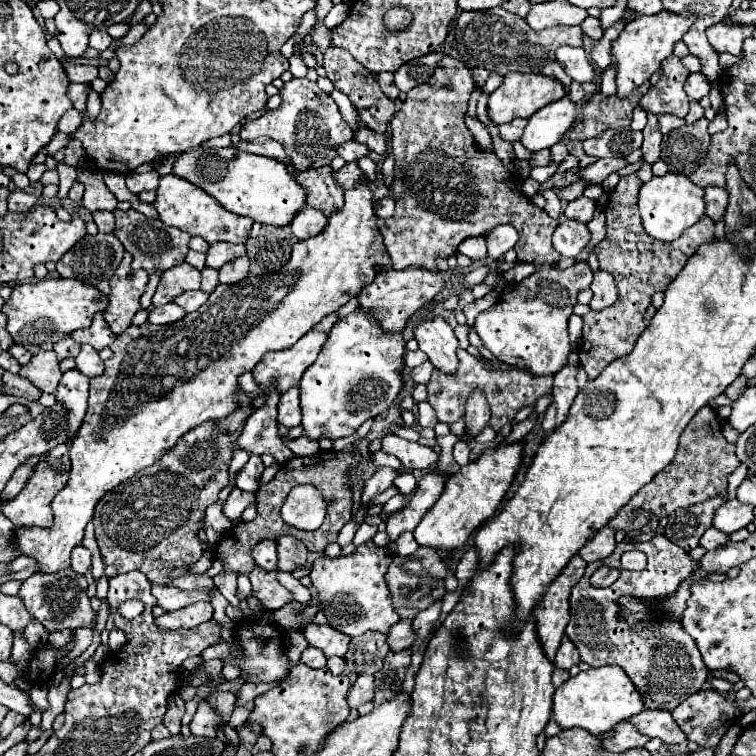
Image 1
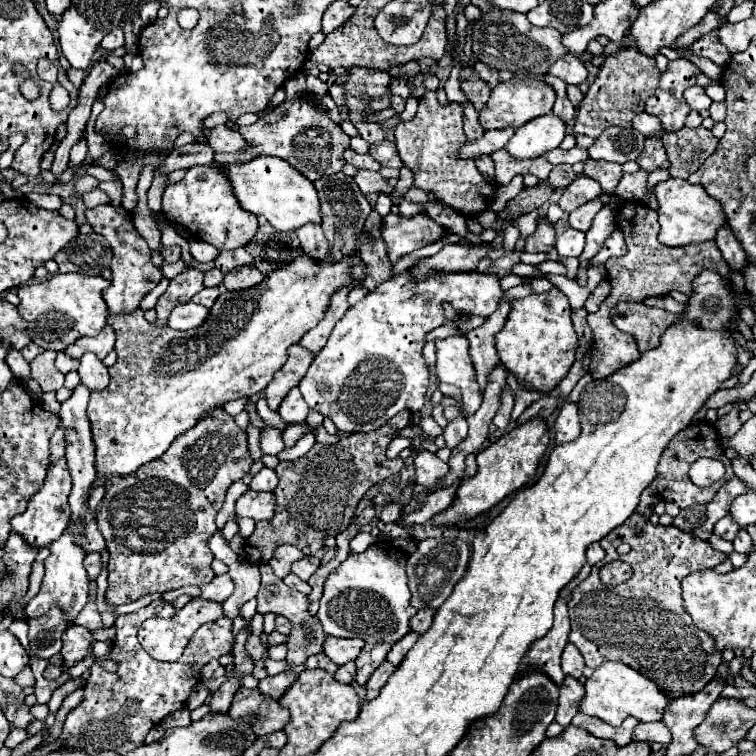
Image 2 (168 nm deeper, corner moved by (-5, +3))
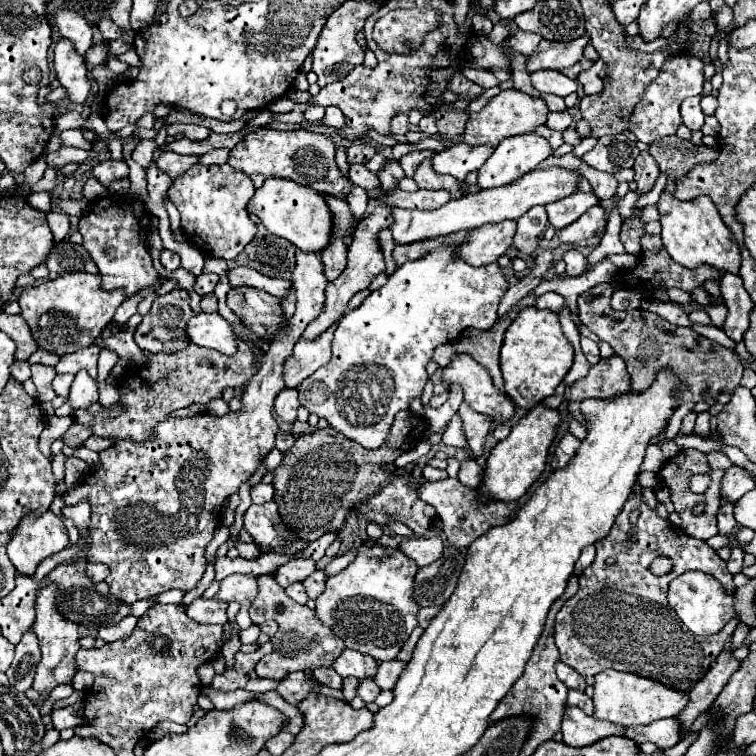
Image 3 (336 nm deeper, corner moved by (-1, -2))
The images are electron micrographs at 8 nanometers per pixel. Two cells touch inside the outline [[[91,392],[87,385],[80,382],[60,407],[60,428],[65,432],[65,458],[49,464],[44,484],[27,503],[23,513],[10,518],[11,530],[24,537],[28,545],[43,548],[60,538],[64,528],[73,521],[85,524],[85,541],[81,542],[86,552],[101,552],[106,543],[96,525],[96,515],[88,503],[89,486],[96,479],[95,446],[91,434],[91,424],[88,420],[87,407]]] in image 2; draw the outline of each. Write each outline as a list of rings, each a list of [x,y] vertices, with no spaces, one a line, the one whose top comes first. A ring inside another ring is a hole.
[[[80,382],[60,407],[59,419],[60,428],[65,432],[65,458],[68,470],[72,476],[72,490],[70,490],[69,505],[71,509],[71,520],[82,521],[85,524],[85,541],[81,542],[86,552],[101,552],[105,549],[106,543],[102,533],[96,525],[96,515],[91,511],[88,503],[89,486],[93,485],[96,479],[95,469],[95,446],[91,434],[91,424],[88,420],[87,407],[90,401],[91,392],[87,385]]]
[[[62,458],[56,463],[49,464],[44,484],[27,503],[23,513],[10,518],[11,530],[24,537],[28,545],[43,548],[56,539],[60,538],[64,528],[71,522],[71,509],[69,505],[70,490],[72,490],[72,476],[66,458]]]

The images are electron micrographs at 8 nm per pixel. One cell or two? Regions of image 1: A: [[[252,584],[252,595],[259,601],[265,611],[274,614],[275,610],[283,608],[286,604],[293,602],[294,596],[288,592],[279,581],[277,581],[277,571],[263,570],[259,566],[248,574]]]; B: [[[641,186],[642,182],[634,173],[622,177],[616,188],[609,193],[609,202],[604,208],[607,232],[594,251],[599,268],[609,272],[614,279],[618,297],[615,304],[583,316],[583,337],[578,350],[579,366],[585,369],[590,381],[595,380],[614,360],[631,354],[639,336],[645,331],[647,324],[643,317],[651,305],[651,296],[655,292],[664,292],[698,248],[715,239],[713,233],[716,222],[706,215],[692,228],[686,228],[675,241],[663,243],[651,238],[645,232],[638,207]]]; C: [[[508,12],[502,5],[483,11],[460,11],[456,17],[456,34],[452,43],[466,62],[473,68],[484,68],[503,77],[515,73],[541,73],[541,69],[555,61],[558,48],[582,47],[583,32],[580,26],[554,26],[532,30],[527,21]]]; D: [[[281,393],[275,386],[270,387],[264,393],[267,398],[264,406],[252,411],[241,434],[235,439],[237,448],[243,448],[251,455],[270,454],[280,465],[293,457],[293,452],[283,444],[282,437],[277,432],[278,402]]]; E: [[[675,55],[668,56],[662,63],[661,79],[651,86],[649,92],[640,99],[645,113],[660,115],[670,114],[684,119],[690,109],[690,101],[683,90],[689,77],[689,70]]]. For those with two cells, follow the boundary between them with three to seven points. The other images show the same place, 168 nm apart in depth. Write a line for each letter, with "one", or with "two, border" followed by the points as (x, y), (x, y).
A: one
B: one
C: one
D: one
E: one

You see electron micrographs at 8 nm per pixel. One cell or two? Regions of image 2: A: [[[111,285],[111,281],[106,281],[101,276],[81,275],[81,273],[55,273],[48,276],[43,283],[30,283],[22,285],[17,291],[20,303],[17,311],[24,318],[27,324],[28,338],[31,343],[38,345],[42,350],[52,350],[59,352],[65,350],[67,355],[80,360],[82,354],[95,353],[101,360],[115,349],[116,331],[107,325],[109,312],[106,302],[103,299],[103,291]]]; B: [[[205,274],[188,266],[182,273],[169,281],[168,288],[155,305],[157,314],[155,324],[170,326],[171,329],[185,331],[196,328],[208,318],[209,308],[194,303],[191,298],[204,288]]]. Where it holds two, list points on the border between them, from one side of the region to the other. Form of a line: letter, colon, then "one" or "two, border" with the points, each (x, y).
A: two, border (106, 325), (100, 332), (94, 335), (80, 336), (65, 350)
B: two, border (191, 300), (178, 303), (169, 311), (166, 320), (167, 325)

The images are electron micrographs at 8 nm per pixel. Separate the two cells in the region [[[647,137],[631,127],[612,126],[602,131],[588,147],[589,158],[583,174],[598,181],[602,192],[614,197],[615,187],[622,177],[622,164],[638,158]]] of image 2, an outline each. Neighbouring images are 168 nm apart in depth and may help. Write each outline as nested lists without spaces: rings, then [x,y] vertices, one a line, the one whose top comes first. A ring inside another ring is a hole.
[[[612,126],[602,131],[588,147],[589,158],[624,164],[638,158],[647,137],[631,127]]]
[[[591,158],[585,162],[583,174],[598,181],[603,193],[614,197],[615,187],[618,186],[623,174],[622,164]]]

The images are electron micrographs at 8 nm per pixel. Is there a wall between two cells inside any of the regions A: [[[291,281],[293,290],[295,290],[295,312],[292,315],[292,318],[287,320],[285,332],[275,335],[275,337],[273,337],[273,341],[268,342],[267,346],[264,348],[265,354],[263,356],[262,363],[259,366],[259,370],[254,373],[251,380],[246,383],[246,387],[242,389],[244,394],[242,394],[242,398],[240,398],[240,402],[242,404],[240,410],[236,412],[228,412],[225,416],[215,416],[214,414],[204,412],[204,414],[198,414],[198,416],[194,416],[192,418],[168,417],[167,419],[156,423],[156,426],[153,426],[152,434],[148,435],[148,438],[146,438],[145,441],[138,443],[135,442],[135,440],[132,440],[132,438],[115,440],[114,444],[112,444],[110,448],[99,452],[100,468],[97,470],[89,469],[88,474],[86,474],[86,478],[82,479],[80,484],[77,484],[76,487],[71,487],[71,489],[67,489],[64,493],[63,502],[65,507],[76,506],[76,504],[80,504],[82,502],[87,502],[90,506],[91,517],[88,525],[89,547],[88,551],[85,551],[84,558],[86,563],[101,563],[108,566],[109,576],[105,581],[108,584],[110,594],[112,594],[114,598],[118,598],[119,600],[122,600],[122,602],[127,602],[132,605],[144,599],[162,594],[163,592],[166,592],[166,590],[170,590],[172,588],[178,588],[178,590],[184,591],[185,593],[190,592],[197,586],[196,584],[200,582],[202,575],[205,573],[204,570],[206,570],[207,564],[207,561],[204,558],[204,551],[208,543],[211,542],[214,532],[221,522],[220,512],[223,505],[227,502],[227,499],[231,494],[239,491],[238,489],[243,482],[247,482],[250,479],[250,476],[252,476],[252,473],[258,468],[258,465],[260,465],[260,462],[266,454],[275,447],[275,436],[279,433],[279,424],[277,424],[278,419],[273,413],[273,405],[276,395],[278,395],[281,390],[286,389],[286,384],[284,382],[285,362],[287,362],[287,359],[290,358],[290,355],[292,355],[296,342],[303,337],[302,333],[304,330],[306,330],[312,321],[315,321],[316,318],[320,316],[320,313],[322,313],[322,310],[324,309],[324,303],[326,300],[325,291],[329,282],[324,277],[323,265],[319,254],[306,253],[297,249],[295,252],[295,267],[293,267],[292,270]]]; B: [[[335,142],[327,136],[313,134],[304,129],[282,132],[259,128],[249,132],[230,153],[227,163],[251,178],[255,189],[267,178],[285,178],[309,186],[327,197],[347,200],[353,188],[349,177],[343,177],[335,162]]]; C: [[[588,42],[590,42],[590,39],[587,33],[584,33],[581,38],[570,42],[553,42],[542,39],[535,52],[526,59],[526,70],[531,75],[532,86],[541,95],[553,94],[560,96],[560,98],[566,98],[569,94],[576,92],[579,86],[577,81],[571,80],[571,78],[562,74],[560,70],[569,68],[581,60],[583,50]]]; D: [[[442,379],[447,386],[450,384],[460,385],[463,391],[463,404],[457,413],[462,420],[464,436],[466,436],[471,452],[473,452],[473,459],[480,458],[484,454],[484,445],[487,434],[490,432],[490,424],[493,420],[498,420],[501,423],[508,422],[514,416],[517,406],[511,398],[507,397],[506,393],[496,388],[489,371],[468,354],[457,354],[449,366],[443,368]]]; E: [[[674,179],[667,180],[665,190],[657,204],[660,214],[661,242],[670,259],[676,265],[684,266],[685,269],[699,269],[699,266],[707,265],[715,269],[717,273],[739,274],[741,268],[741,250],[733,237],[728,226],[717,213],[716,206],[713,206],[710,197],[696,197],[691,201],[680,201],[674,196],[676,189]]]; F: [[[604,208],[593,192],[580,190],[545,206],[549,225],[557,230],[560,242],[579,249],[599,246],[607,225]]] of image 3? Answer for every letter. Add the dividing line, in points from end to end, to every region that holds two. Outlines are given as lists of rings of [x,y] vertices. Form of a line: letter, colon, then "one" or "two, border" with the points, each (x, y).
A: one
B: one
C: two, border (559, 71), (540, 69), (531, 75)
D: two, border (463, 403), (465, 402), (475, 411), (487, 415), (492, 420)
E: one
F: two, border (598, 204), (592, 205), (574, 221), (557, 231)

